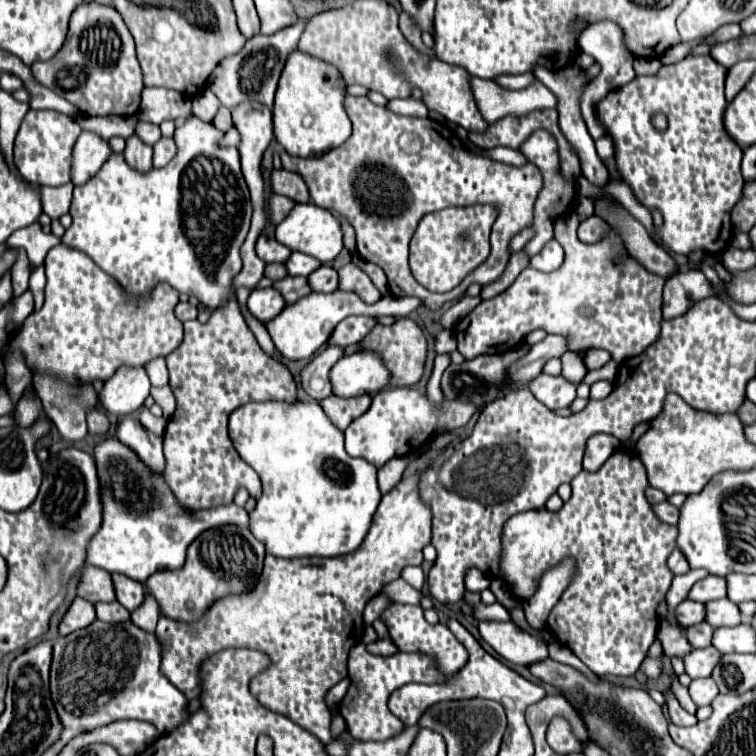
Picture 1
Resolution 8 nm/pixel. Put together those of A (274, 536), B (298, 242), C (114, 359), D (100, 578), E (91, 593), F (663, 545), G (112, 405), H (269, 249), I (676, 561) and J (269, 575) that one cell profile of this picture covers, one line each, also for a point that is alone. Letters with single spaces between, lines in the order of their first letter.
A
B
C
D E
F
G
H
I
J

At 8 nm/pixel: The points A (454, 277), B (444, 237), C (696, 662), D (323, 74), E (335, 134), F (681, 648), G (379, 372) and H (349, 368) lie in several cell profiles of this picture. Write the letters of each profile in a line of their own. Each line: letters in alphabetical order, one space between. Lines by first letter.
A B
C
D E
F
G H

